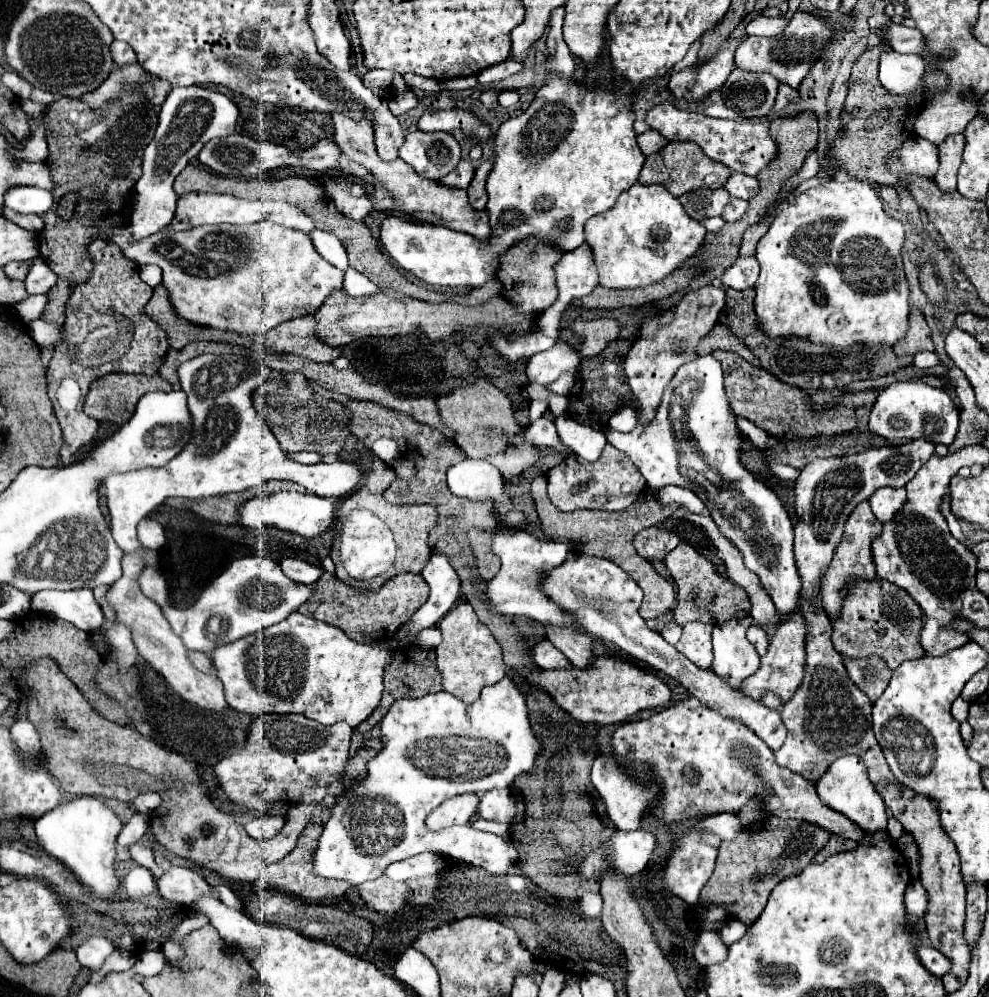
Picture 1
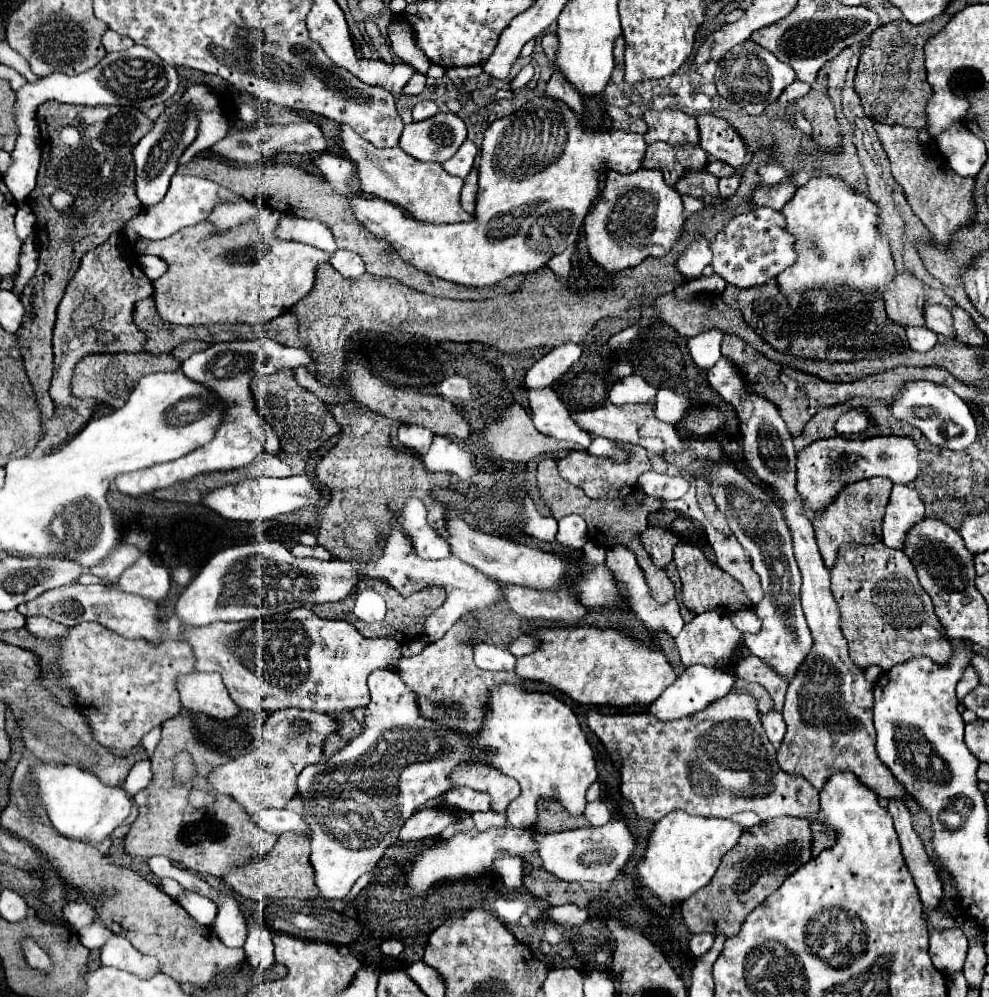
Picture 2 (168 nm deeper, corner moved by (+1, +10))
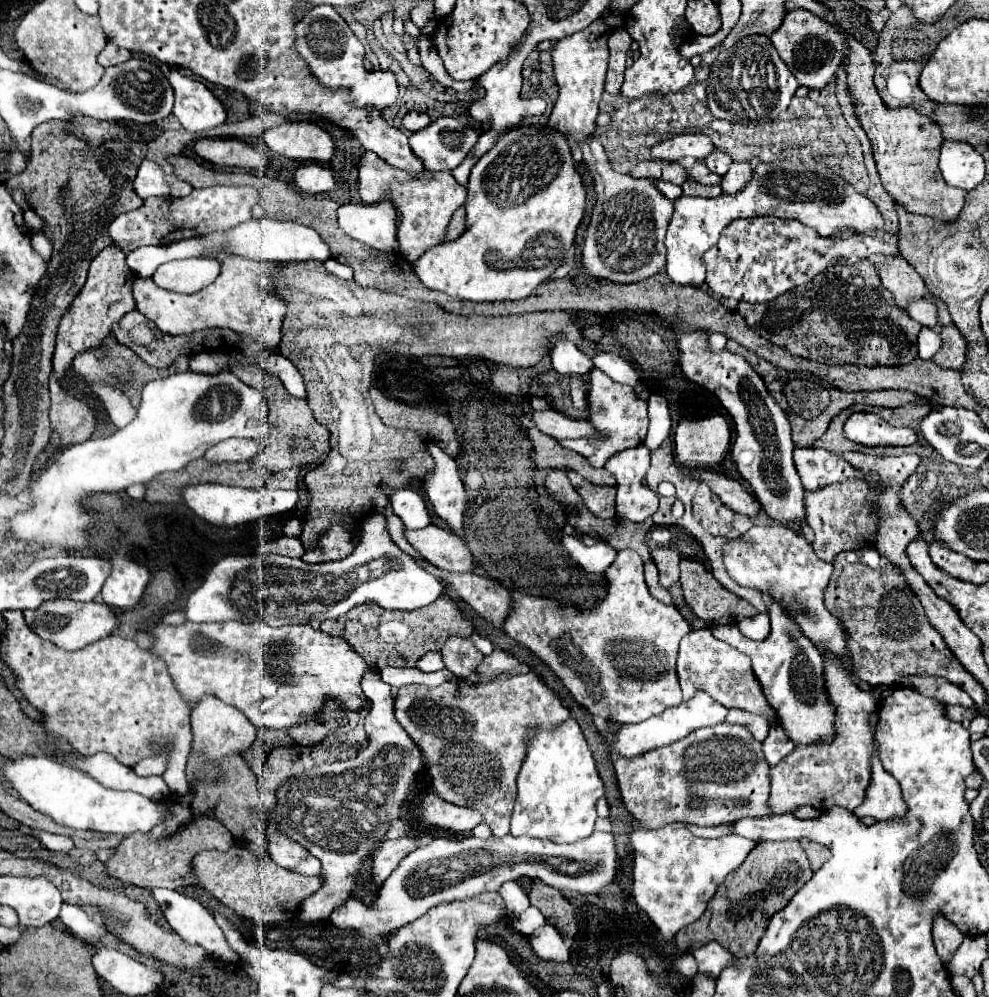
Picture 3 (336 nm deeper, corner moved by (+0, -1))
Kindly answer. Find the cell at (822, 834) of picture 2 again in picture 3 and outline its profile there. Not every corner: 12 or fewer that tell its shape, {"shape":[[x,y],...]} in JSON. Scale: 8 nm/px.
{"shape":[[814,841],[802,847],[810,859],[812,871],[818,871],[830,859],[830,851]]}

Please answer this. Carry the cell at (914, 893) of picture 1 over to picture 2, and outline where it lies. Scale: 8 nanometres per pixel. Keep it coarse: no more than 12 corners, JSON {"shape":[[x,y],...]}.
{"shape":[[933,928],[931,960],[941,974],[961,970],[967,938],[961,928]]}

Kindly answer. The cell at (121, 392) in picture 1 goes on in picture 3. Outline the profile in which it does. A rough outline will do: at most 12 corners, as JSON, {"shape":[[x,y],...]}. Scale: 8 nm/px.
{"shape":[[114,337],[74,357],[74,373],[108,383],[140,405],[146,383],[188,371],[144,363]]}

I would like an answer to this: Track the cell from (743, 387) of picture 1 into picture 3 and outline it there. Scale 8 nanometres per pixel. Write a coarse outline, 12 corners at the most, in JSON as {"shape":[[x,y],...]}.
{"shape":[[740,343],[792,425],[792,441],[810,447],[850,405],[896,409],[918,399],[894,389],[844,393],[808,373],[788,373]]}

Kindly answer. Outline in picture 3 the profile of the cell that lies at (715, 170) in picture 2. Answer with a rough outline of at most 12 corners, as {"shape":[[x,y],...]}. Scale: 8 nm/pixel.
{"shape":[[702,161],[686,167],[690,179],[702,185],[716,185],[722,181]]}

